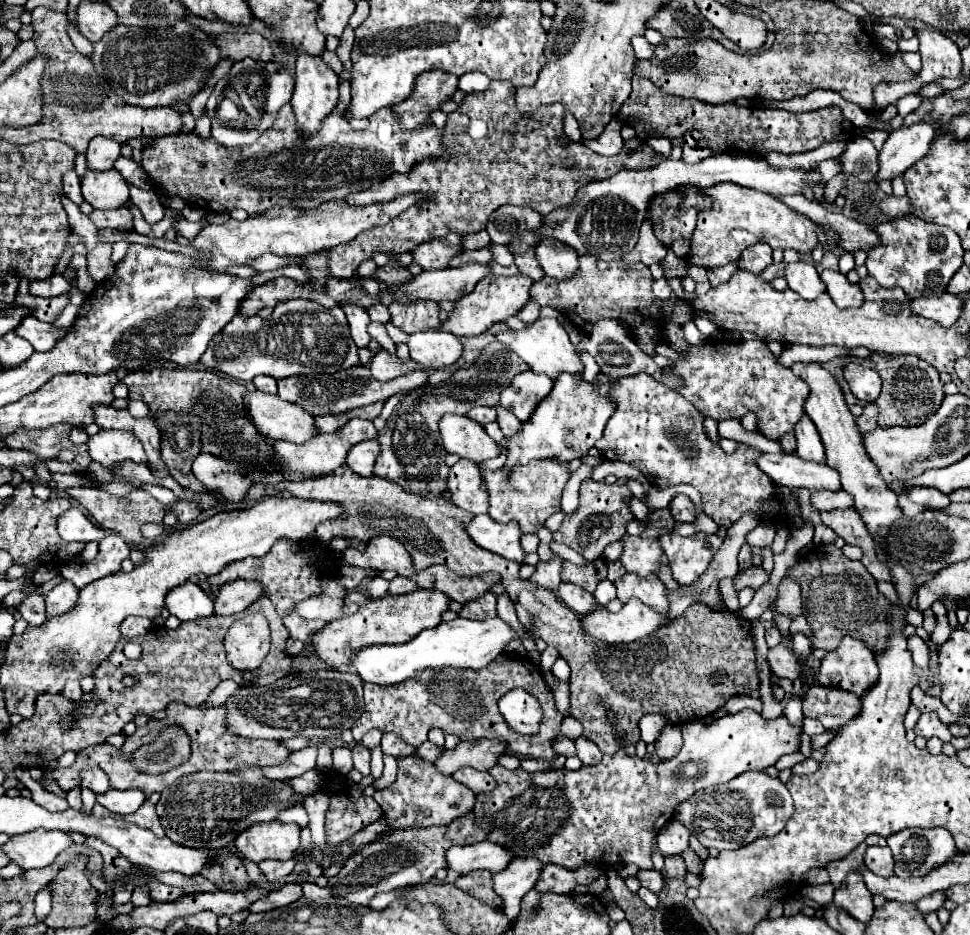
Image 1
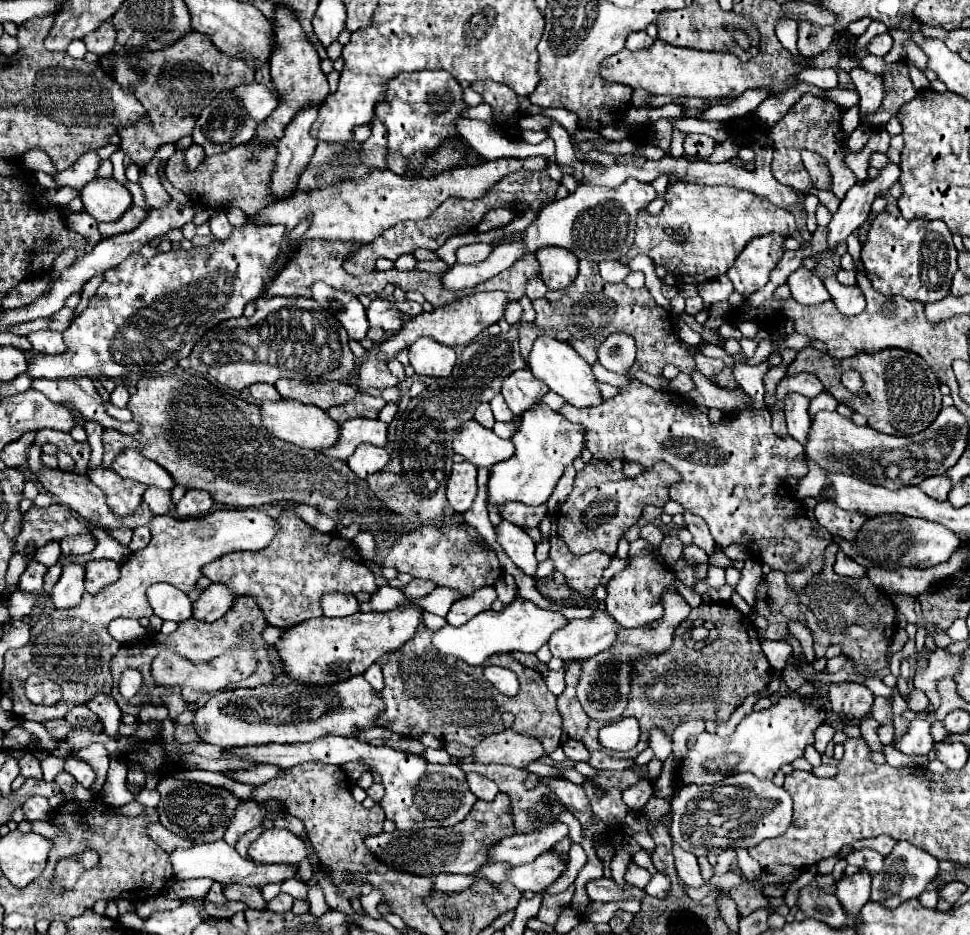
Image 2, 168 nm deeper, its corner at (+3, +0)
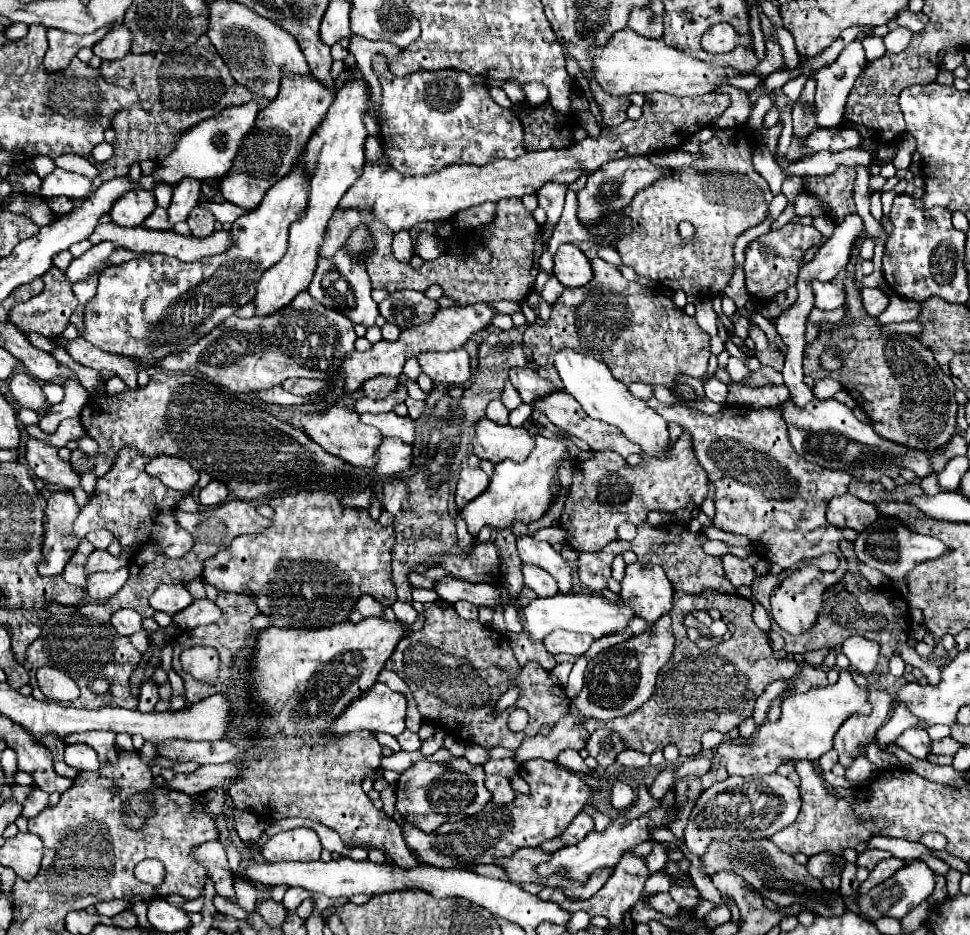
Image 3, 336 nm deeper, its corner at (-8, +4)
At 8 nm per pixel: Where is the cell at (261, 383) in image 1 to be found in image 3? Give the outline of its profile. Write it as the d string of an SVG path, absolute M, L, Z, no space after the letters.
M273 386L269 390L257 392L257 398L263 402L273 402L273 404L283 404L283 406L293 406L293 404L309 404L307 396L293 396L291 392L283 390L281 386Z

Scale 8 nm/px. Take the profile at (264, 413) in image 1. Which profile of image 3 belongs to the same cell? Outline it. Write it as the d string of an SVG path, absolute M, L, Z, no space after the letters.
M331 404L321 412L303 412L301 418L303 424L303 432L317 442L325 452L339 456L341 460L357 466L357 468L373 468L375 466L375 448L381 444L383 436L377 428L373 426L365 426L359 422L359 414L353 412L347 406L337 406Z

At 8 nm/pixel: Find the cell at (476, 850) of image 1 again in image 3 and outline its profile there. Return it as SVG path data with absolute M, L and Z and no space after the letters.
M581 812L577 818L573 818L573 822L567 826L567 830L563 830L563 834L559 834L557 838L563 842L563 846L569 846L569 844L579 842L587 832L593 830L593 826L595 824L593 824L591 816Z

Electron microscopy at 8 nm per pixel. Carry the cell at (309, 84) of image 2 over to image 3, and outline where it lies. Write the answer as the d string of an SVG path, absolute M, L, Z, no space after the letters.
M311 72L305 76L301 74L283 76L277 98L271 100L269 106L265 106L259 112L257 122L253 130L247 134L247 138L243 140L231 170L219 184L219 190L225 196L225 200L237 206L243 206L247 210L253 210L255 206L259 206L259 202L263 200L263 194L279 178L283 178L297 162L309 136L323 122L333 100L335 100L335 92L323 86Z

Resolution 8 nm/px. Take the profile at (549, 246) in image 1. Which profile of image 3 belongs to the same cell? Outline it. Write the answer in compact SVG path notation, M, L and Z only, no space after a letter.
M561 244L553 256L553 262L553 274L567 288L585 286L593 276L587 256L575 244Z

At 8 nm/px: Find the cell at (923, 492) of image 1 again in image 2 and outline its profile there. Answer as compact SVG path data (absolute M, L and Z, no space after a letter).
M940 474L940 476L936 476L936 478L924 480L924 482L920 484L920 488L922 488L928 496L932 496L934 500L946 500L946 496L948 496L948 492L950 492L950 488L952 488L952 482L948 480L946 474Z

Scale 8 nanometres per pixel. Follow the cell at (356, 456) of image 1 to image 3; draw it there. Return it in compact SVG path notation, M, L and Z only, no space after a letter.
M383 438L377 452L377 466L373 470L383 476L395 476L409 468L411 464L411 446L401 442L399 438Z

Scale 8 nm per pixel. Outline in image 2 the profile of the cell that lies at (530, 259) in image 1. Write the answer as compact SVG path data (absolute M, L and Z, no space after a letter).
M530 278L528 280L528 286L526 286L526 296L530 300L538 300L538 298L544 298L544 294L548 292L546 284L542 282L542 278Z

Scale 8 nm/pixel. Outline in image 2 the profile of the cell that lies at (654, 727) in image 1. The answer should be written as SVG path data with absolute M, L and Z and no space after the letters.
M652 730L650 748L654 750L654 754L660 762L664 762L672 754L672 742L668 738L664 738L664 734L660 734L660 730Z

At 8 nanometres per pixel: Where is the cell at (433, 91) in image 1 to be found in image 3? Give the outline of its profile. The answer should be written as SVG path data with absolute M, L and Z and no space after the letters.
M373 56L373 70L379 76L383 88L381 106L381 140L389 164L405 176L423 176L439 172L443 166L451 164L475 164L485 166L497 158L517 158L525 152L523 146L523 124L519 118L489 98L489 90L483 84L475 84L469 74L459 70L439 70L439 72L415 72L397 78L389 72L387 60L383 56Z

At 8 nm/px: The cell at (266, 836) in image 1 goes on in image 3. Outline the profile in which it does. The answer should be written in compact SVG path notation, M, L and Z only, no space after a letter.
M295 828L295 830L287 830L271 836L267 844L263 844L261 854L269 862L319 860L321 842L313 830Z

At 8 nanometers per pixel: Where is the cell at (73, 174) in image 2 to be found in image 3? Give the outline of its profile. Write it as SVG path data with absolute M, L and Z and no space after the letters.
M55 168L47 178L43 178L43 184L41 184L43 198L51 198L51 196L87 198L87 194L91 192L93 192L91 178L63 170L63 168Z

